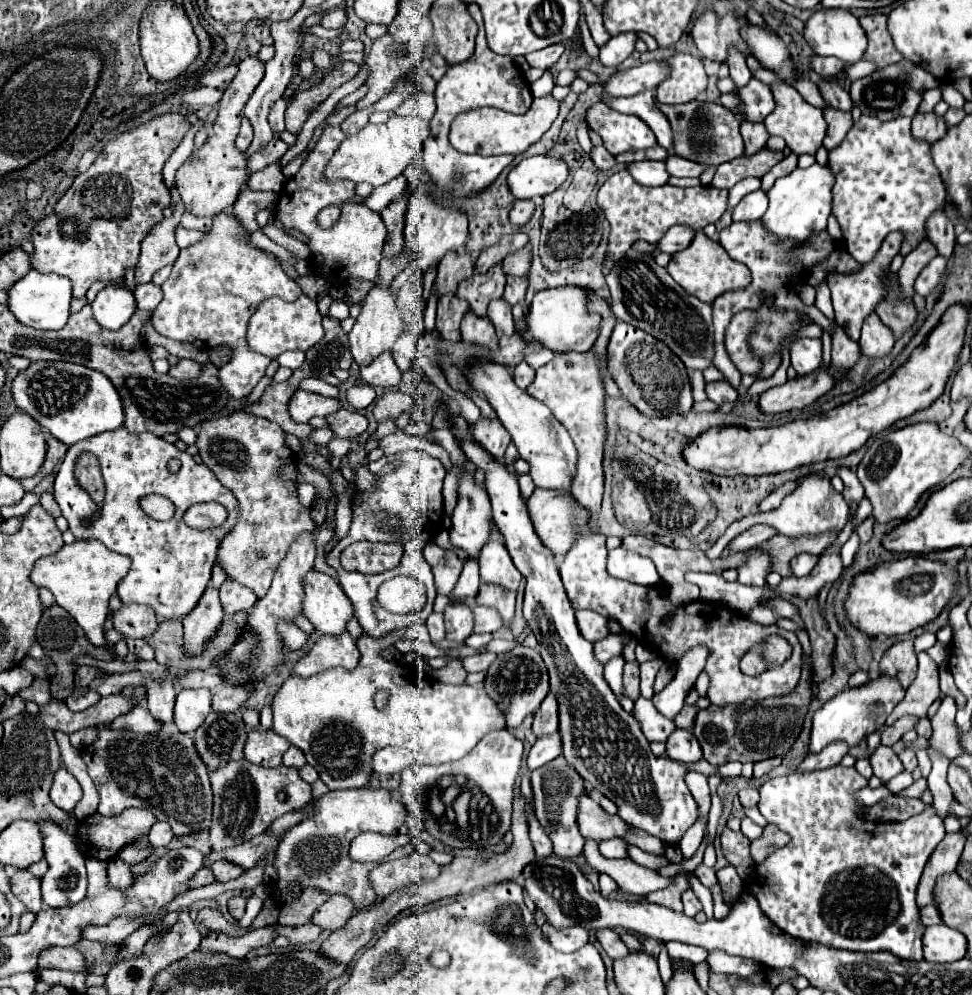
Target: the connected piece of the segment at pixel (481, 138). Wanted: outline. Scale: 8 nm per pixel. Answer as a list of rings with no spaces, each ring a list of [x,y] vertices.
[[[551,95],[533,99],[533,105],[525,115],[511,115],[501,109],[475,109],[471,113],[459,115],[453,121],[449,141],[455,149],[465,153],[477,153],[485,157],[487,155],[519,155],[541,139],[541,135],[555,121],[557,113],[559,113],[559,103]]]

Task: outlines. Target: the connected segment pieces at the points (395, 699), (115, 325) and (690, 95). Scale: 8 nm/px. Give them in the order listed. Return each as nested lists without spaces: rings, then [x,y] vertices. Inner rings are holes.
[[[425,623],[389,633],[379,641],[363,633],[357,641],[361,649],[357,669],[351,673],[345,669],[329,669],[327,673],[311,677],[291,675],[273,697],[273,731],[287,737],[289,743],[305,753],[307,763],[317,769],[329,791],[365,787],[371,777],[371,753],[379,747],[403,747],[413,751],[419,763],[441,765],[467,755],[489,731],[505,727],[501,709],[487,697],[483,685],[469,687],[447,685],[433,679],[405,679],[403,667],[381,655],[399,639],[429,641],[429,633]],[[379,687],[391,693],[387,713],[377,711],[373,703],[373,695]]]
[[[105,287],[91,303],[95,321],[109,331],[119,331],[135,313],[135,299],[131,291],[119,287]]]
[[[675,53],[667,59],[669,75],[659,83],[655,99],[659,103],[689,103],[697,99],[707,87],[707,73],[703,69],[701,57],[689,53]]]

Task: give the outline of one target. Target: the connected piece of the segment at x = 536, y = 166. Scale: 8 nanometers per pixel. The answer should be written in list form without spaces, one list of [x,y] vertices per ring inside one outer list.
[[[535,155],[523,159],[509,171],[509,189],[517,199],[545,197],[563,185],[569,169],[561,159],[549,155]]]

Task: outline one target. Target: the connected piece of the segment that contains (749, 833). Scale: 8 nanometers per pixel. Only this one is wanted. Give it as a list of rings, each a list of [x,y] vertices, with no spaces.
[[[747,817],[741,821],[741,831],[743,831],[743,835],[745,835],[749,841],[759,839],[761,833],[763,833],[763,829],[761,829],[757,823],[753,823],[751,819],[747,819]]]

